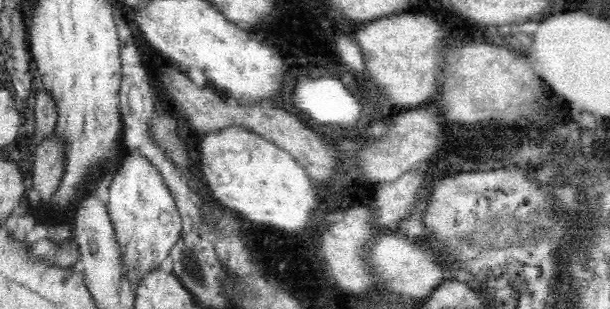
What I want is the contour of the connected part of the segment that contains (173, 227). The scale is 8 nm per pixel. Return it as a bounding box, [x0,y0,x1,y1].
[107,150,182,286]

